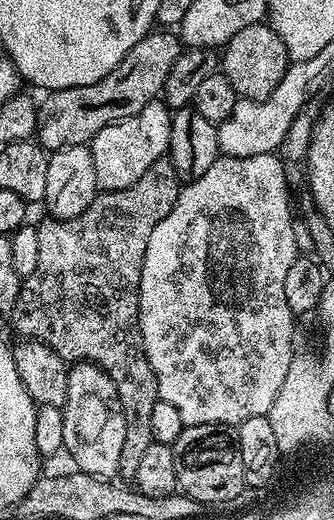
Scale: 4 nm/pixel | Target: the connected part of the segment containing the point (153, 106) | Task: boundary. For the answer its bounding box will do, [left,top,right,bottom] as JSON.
[89,101,172,191]

